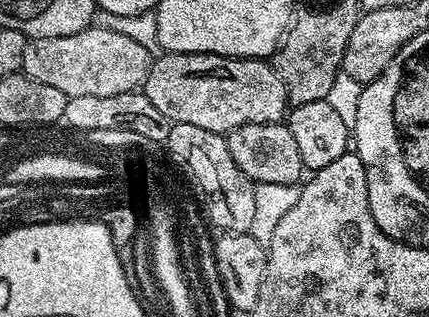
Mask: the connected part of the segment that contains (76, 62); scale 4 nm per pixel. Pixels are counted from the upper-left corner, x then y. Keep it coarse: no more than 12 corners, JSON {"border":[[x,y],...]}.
{"border":[[91,27],[27,40],[21,72],[76,95],[145,82],[152,53]]}

